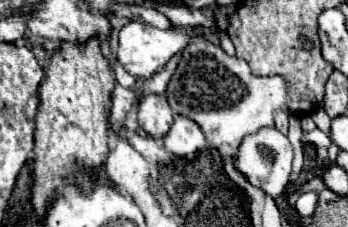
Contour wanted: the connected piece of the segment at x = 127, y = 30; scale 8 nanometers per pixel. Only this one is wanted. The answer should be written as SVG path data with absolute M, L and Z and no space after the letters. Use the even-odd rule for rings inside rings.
M130 21L128 25L122 27L122 31L119 32L119 47L117 51L117 59L120 61L120 65L132 75L132 77L142 77L142 79L148 79L152 77L154 73L158 73L176 53L180 53L182 49L186 49L186 45L190 45L192 41L192 31L194 29L194 35L214 43L214 45L220 45L220 37L218 37L218 31L214 27L204 27L204 25L196 25L196 27L170 27L170 29L158 29L158 27L150 27L150 25L144 25L144 23L138 23L138 21Z

